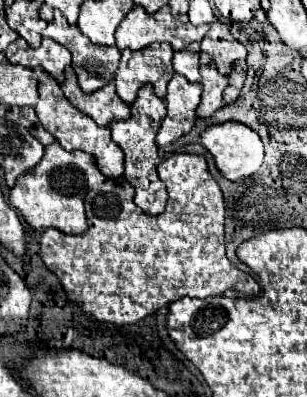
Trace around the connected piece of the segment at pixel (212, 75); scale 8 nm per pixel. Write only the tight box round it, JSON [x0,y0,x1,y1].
[196,65,228,117]

